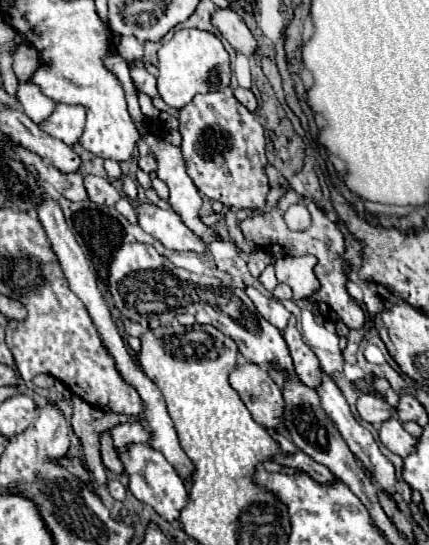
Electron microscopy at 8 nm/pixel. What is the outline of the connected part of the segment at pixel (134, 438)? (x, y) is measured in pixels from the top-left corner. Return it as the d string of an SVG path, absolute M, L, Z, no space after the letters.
M137 418L135 422L121 422L113 428L107 430L113 438L113 444L117 450L125 450L125 446L129 442L149 442L151 440L151 432L145 426L145 420Z

